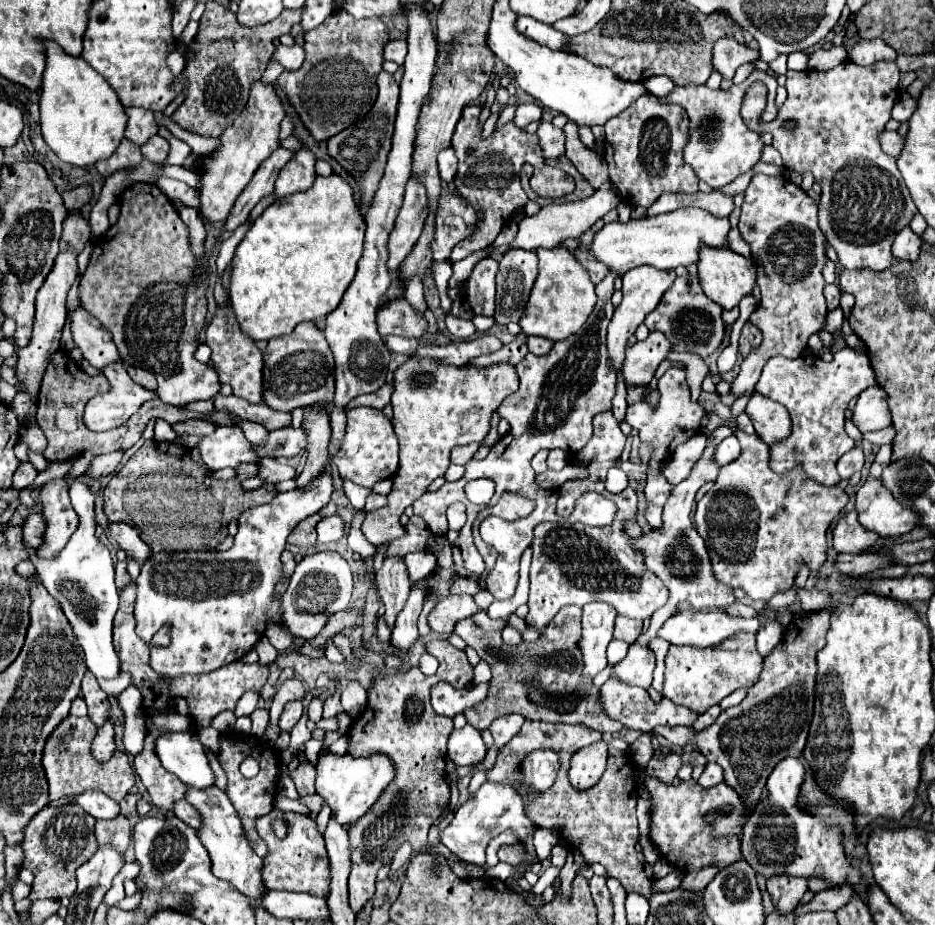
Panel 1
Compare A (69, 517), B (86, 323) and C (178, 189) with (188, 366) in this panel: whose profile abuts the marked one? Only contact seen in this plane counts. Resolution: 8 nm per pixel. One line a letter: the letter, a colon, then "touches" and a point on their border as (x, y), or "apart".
A: apart
B: touches (105, 328)
C: touches (163, 192)

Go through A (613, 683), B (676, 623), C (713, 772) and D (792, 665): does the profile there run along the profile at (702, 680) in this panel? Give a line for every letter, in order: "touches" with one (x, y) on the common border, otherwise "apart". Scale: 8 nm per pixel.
A: touches (681, 705)
B: touches (714, 644)
C: apart
D: touches (760, 673)

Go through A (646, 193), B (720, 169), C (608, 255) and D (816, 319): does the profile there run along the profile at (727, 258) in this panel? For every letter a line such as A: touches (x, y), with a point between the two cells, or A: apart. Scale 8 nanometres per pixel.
A: apart
B: apart
C: touches (710, 247)
D: touches (756, 269)

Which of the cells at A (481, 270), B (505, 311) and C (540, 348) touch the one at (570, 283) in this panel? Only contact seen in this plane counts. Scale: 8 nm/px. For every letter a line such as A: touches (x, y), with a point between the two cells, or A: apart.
A: apart
B: touches (532, 286)
C: touches (542, 337)

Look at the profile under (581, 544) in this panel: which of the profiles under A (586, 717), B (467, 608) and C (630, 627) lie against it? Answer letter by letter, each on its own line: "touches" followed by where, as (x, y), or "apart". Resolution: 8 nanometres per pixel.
A: touches (556, 614)
B: apart
C: touches (632, 618)

